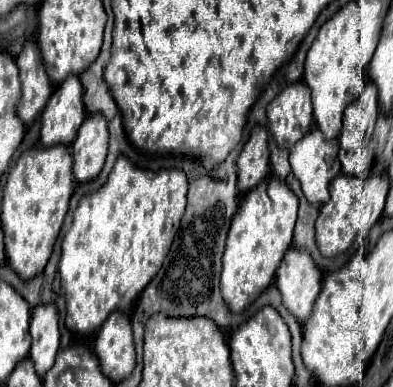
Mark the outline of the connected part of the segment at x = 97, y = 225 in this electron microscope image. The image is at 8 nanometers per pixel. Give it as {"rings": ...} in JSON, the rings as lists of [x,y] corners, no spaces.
{"rings":[[[120,155],[106,183],[92,195],[80,199],[74,211],[74,223],[62,241],[60,277],[66,295],[66,327],[78,333],[98,331],[110,311],[130,311],[146,283],[158,273],[162,259],[168,255],[170,243],[180,227],[180,219],[186,209],[188,179],[180,169],[144,171],[136,167],[128,157]]]}

